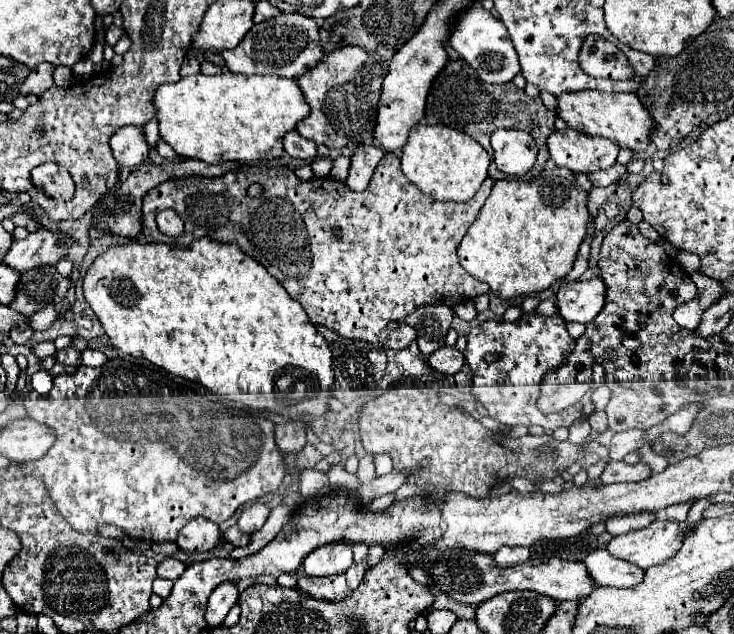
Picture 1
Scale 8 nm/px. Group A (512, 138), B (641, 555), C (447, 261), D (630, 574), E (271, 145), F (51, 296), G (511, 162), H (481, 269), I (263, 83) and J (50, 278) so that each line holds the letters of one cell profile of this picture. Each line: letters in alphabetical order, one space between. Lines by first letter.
A G
B
C
D
E I
F J
H

